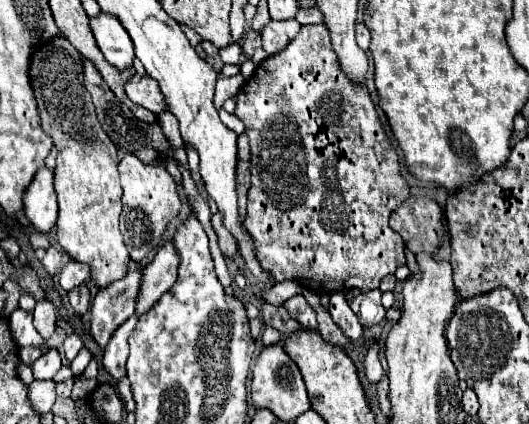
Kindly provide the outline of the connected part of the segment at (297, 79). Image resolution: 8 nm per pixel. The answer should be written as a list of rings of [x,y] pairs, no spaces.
[[[308,24],[302,26],[298,36],[278,54],[268,56],[262,60],[262,64],[256,66],[252,80],[246,80],[244,86],[240,88],[236,96],[236,110],[234,114],[244,122],[246,134],[250,138],[250,174],[252,174],[252,186],[248,190],[248,212],[244,226],[250,232],[256,248],[258,262],[262,270],[274,278],[274,282],[282,280],[294,280],[302,288],[322,292],[322,294],[332,294],[332,292],[348,292],[352,288],[360,288],[362,292],[378,288],[380,280],[388,274],[394,274],[398,266],[406,262],[404,258],[404,242],[402,238],[388,226],[388,216],[394,208],[404,204],[410,196],[410,188],[406,180],[400,174],[400,162],[398,154],[386,136],[378,114],[374,110],[374,104],[370,102],[368,92],[358,92],[346,76],[342,76],[342,70],[338,68],[338,60],[334,60],[334,50],[330,48],[330,34],[326,32],[324,24]]]

